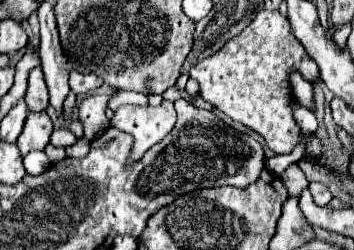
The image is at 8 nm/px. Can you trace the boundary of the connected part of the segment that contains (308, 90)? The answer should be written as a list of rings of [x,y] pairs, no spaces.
[[[293,71],[293,73],[291,73],[291,87],[293,87],[295,95],[297,95],[297,101],[299,101],[303,107],[307,107],[307,109],[315,111],[313,85],[311,85],[311,83],[307,83],[307,81],[297,73],[297,71]]]

